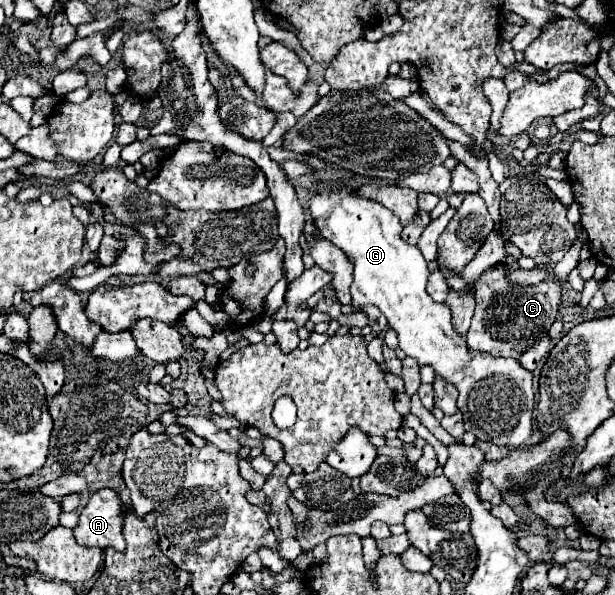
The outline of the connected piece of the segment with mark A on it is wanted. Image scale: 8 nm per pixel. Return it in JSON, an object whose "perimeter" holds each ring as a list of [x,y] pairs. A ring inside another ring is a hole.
{"perimeter":[[[110,488],[94,492],[86,506],[78,514],[78,526],[72,530],[74,538],[82,546],[112,546],[124,550],[126,542],[122,536],[122,500]]]}

